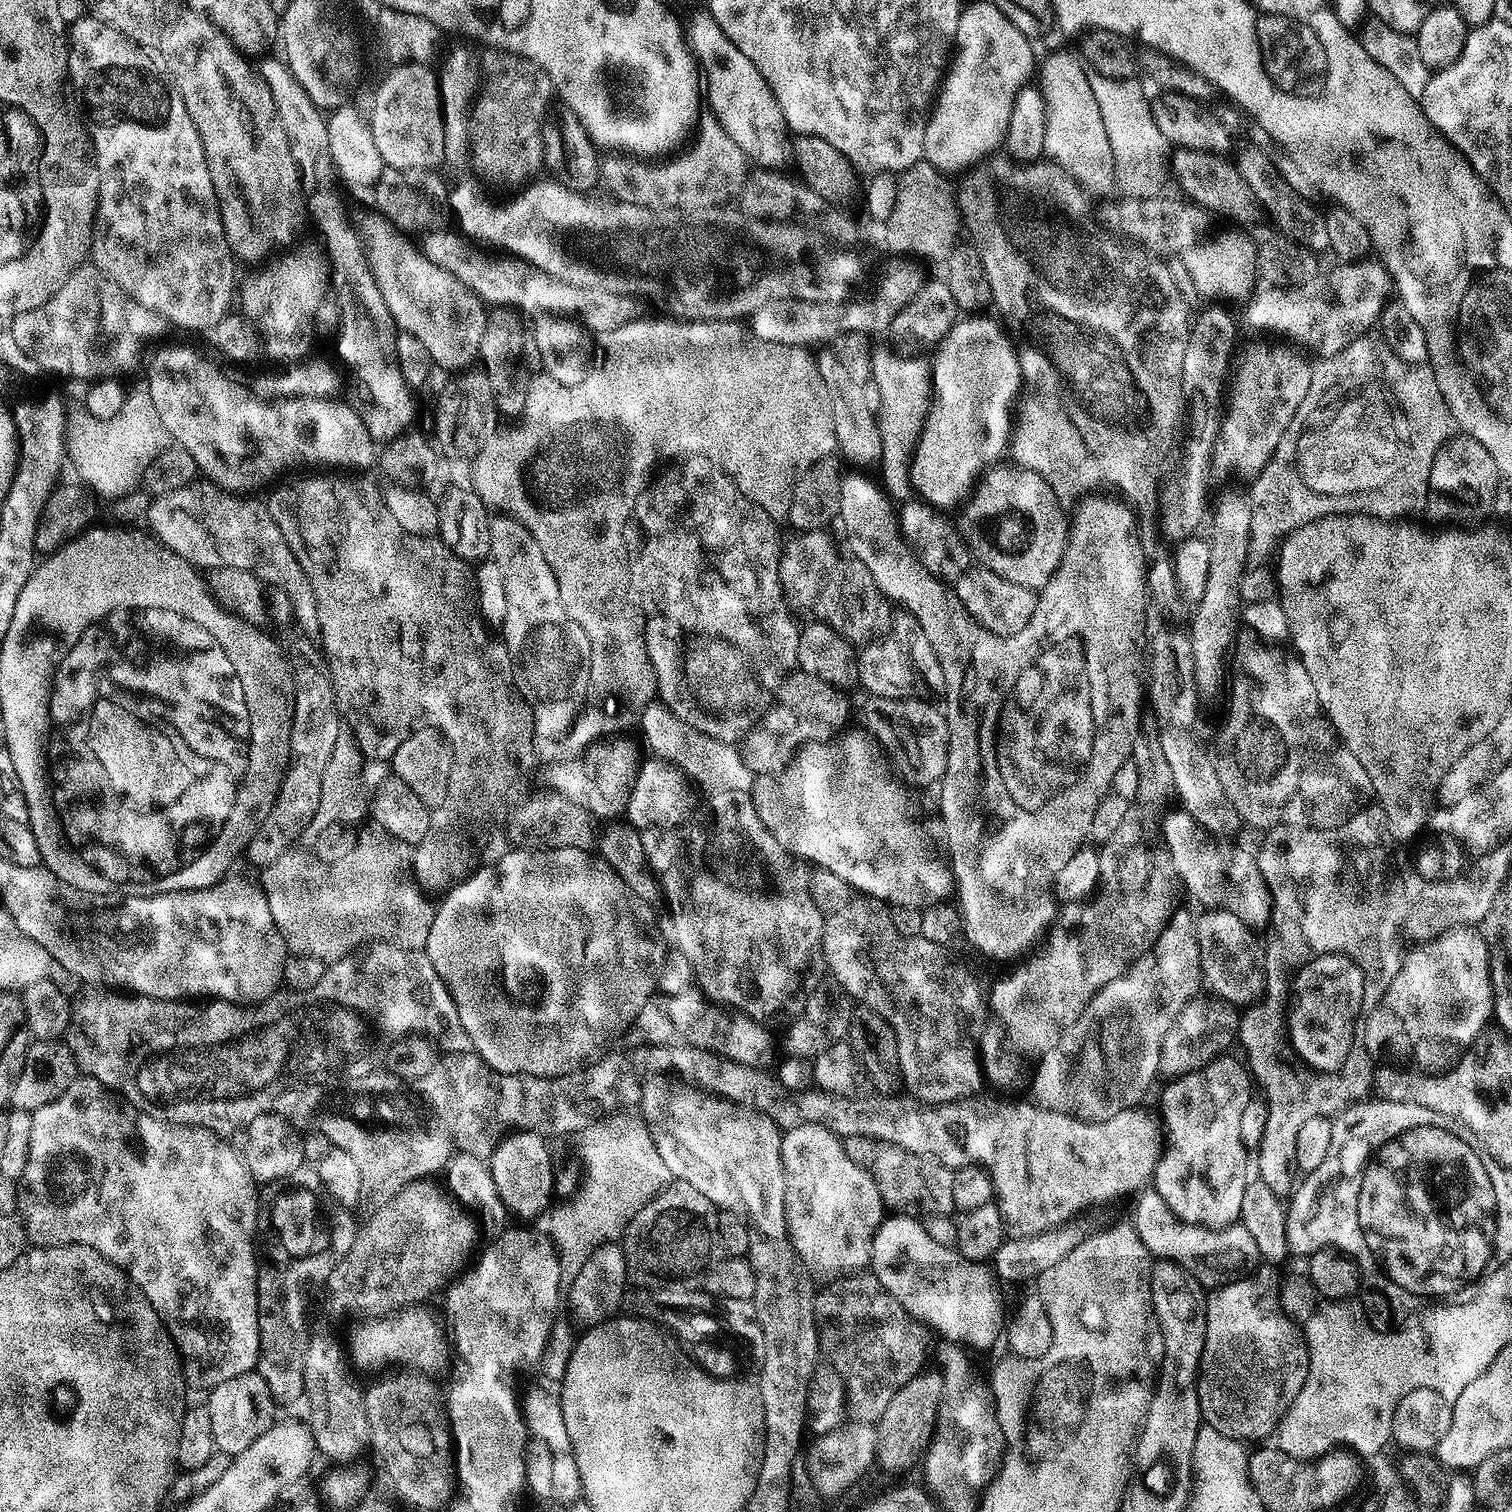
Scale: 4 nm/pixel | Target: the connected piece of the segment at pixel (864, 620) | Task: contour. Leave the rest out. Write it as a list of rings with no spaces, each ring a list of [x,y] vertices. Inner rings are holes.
[[[847,558],[831,565],[824,577],[824,584],[816,599],[815,619],[821,624],[829,624],[834,631],[853,646],[863,646],[887,637],[892,631],[893,605],[887,596],[878,590],[878,582],[870,575],[870,570],[854,558]]]

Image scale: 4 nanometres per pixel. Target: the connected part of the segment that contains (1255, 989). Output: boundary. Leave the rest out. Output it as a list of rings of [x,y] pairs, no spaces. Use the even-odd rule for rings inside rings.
[[[1215,909],[1215,910],[1208,910],[1202,913],[1201,917],[1198,916],[1196,920],[1196,940],[1199,942],[1199,956],[1200,956],[1200,970],[1201,970],[1201,977],[1203,978],[1205,987],[1207,986],[1213,991],[1211,992],[1218,1000],[1226,1003],[1230,1006],[1239,1008],[1238,1006],[1242,1006],[1241,1008],[1249,1007],[1250,1005],[1254,1004],[1262,995],[1264,991],[1264,974],[1262,969],[1262,962],[1260,959],[1260,950],[1259,947],[1256,948],[1256,942],[1253,938],[1255,936],[1253,931],[1248,927],[1248,925],[1244,924],[1237,915],[1230,914],[1229,911],[1224,909]]]

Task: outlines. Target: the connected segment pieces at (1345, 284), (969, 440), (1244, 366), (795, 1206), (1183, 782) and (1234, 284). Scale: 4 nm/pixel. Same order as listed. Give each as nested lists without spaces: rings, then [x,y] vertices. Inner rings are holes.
[[[1344,262],[1333,272],[1317,274],[1310,282],[1306,282],[1297,288],[1274,288],[1265,287],[1265,292],[1257,291],[1247,301],[1248,320],[1256,328],[1261,328],[1261,333],[1277,332],[1277,337],[1307,350],[1309,353],[1317,352],[1317,357],[1323,358],[1338,354],[1350,342],[1354,342],[1359,336],[1365,335],[1368,328],[1377,323],[1380,312],[1390,296],[1390,277],[1384,265],[1379,262]]]
[[[964,318],[964,319],[961,319],[961,320],[960,320],[960,321],[959,321],[959,322],[957,322],[957,324],[955,324],[955,325],[954,325],[954,327],[953,327],[953,328],[952,328],[952,331],[951,331],[951,332],[949,332],[949,333],[948,333],[948,335],[947,335],[947,336],[945,336],[945,337],[944,337],[944,339],[943,339],[943,341],[942,341],[942,343],[941,343],[941,344],[940,344],[940,345],[939,345],[939,348],[938,348],[938,351],[937,351],[937,352],[936,352],[936,353],[935,353],[935,355],[936,355],[936,354],[937,354],[937,356],[936,356],[936,370],[935,370],[935,368],[934,368],[934,369],[933,369],[933,370],[932,370],[932,371],[931,371],[931,374],[930,374],[930,382],[931,382],[931,385],[932,385],[932,386],[933,386],[933,387],[934,387],[934,396],[935,396],[935,400],[934,400],[934,403],[933,403],[933,404],[932,404],[932,405],[931,405],[931,408],[930,408],[930,413],[929,413],[929,414],[928,414],[928,415],[927,415],[927,418],[926,418],[926,421],[925,421],[925,428],[924,428],[924,429],[923,429],[923,431],[921,431],[921,432],[920,432],[920,439],[919,439],[919,440],[918,440],[918,441],[917,441],[917,446],[916,446],[916,450],[915,450],[915,453],[914,453],[914,455],[913,455],[913,458],[912,458],[912,487],[913,487],[913,489],[915,489],[915,491],[916,491],[916,492],[917,492],[917,493],[918,493],[918,496],[919,496],[919,499],[921,499],[921,500],[923,500],[923,501],[924,501],[924,503],[925,503],[925,504],[931,504],[931,505],[932,505],[932,507],[933,507],[933,508],[938,508],[938,509],[941,509],[941,510],[949,510],[949,509],[948,509],[948,508],[950,508],[950,507],[952,507],[952,506],[953,506],[953,504],[954,504],[954,502],[955,502],[955,501],[956,501],[956,500],[957,500],[957,499],[958,499],[958,498],[959,498],[959,496],[960,496],[960,495],[962,495],[962,494],[963,494],[963,493],[964,493],[964,492],[965,492],[965,490],[966,490],[966,488],[967,488],[967,486],[968,486],[968,479],[970,479],[970,478],[971,478],[971,477],[972,477],[972,476],[973,476],[973,475],[974,475],[974,474],[975,474],[975,473],[976,473],[976,472],[977,472],[977,471],[978,471],[978,472],[977,472],[977,474],[978,474],[978,473],[979,473],[979,472],[980,472],[980,471],[981,471],[981,468],[980,468],[980,466],[981,466],[981,465],[982,465],[982,464],[984,464],[984,463],[985,463],[985,464],[984,464],[984,465],[987,465],[987,464],[988,464],[988,463],[989,463],[989,462],[992,462],[992,461],[995,461],[995,460],[996,460],[996,459],[997,459],[997,458],[1000,458],[1000,457],[996,457],[996,458],[995,458],[995,456],[1000,456],[1000,455],[1002,455],[1002,454],[1003,454],[1003,452],[1004,452],[1004,455],[1005,455],[1005,452],[1006,452],[1006,449],[1007,449],[1007,448],[1008,448],[1008,447],[1009,447],[1009,444],[1010,444],[1010,412],[1009,412],[1009,416],[1008,416],[1008,407],[1010,407],[1010,406],[1011,406],[1011,404],[1012,404],[1012,399],[1014,399],[1014,400],[1013,400],[1013,404],[1014,404],[1014,401],[1015,401],[1015,400],[1016,400],[1016,399],[1017,399],[1017,396],[1016,396],[1016,391],[1018,391],[1018,390],[1019,390],[1019,388],[1020,388],[1020,384],[1021,384],[1021,385],[1022,385],[1022,377],[1021,377],[1021,375],[1020,375],[1020,361],[1019,361],[1019,360],[1017,360],[1017,358],[1016,358],[1016,349],[1015,349],[1015,347],[1014,347],[1014,345],[1013,345],[1013,343],[1012,343],[1012,341],[1011,341],[1011,339],[1009,339],[1009,337],[1008,337],[1008,336],[1007,336],[1007,335],[1005,335],[1005,333],[1004,333],[1004,332],[1003,332],[1003,331],[1002,331],[1002,328],[1001,328],[1001,325],[1000,325],[1000,324],[999,324],[999,323],[997,323],[997,321],[996,321],[996,320],[995,320],[995,319],[993,319],[993,320],[994,320],[994,321],[992,321],[992,320],[976,320],[976,319],[980,319],[980,318]]]
[[[1260,338],[1264,340],[1252,340],[1244,349],[1237,351],[1234,356],[1234,367],[1230,372],[1230,379],[1226,384],[1226,399],[1222,404],[1222,416],[1223,419],[1219,422],[1219,428],[1216,432],[1215,440],[1212,444],[1212,452],[1210,459],[1210,472],[1213,476],[1216,475],[1218,479],[1224,480],[1227,476],[1236,475],[1238,479],[1245,480],[1245,482],[1251,482],[1260,475],[1260,471],[1273,460],[1276,447],[1280,444],[1280,439],[1282,438],[1283,431],[1289,426],[1291,419],[1295,417],[1295,412],[1303,409],[1305,407],[1304,399],[1307,396],[1307,391],[1310,390],[1310,380],[1313,361],[1309,359],[1307,355],[1299,347],[1293,346],[1288,342],[1276,342],[1280,344],[1271,344],[1271,339]]]
[[[799,1124],[780,1137],[784,1226],[791,1251],[816,1276],[839,1278],[867,1269],[872,1240],[886,1216],[874,1180],[846,1154],[841,1139],[817,1124]]]
[[[1187,728],[1160,729],[1160,741],[1162,742],[1162,755],[1170,765],[1170,775],[1174,777],[1175,799],[1180,800],[1179,807],[1194,818],[1205,830],[1211,832],[1217,838],[1227,837],[1227,832],[1232,832],[1236,827],[1241,827],[1242,821],[1237,816],[1230,798],[1226,798],[1226,790],[1222,790],[1222,782],[1218,782],[1218,770],[1216,761],[1208,752],[1192,737],[1193,733]]]
[[[1224,232],[1221,236],[1216,236],[1213,240],[1206,241],[1205,244],[1200,243],[1193,243],[1182,256],[1182,259],[1184,259],[1184,268],[1188,271],[1188,276],[1192,279],[1193,286],[1208,299],[1208,302],[1214,302],[1210,300],[1247,301],[1257,287],[1255,284],[1258,284],[1258,277],[1256,275],[1257,241],[1255,239],[1251,240],[1248,236],[1243,236],[1240,232]]]

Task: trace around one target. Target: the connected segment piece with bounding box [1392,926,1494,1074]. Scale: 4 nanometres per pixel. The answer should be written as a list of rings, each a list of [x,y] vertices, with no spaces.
[[[1461,926],[1446,929],[1440,936],[1417,943],[1413,948],[1416,949],[1403,957],[1400,968],[1392,978],[1410,982],[1410,988],[1416,988],[1416,994],[1432,996],[1432,1046],[1420,1046],[1419,1053],[1414,1057],[1414,1063],[1417,1069],[1425,1073],[1443,1073],[1453,1061],[1464,1055],[1465,1049],[1475,1042],[1480,1031],[1493,1019],[1488,944],[1475,927]]]

